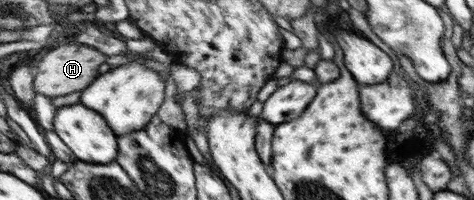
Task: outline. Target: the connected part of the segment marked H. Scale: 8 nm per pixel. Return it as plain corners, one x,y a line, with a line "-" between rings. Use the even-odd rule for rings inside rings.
70,44
70,46
60,46
56,50
52,50
50,54
46,54
38,66
38,74
36,74
36,88
40,94
44,96
68,96
72,92
80,92
84,88
88,88
94,78
98,76
100,66
108,60
106,54
102,54
100,50
86,46
86,44

